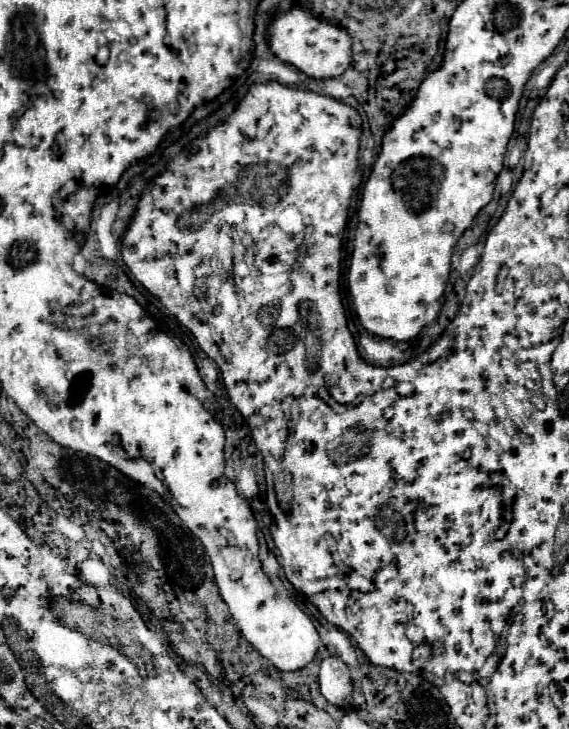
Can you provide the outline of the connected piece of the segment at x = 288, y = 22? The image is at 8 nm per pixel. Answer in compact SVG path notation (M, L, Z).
M292 6L286 12L278 12L268 26L268 42L272 52L310 78L326 80L342 76L352 62L352 38L344 28L332 26L322 18L314 18L310 10Z

